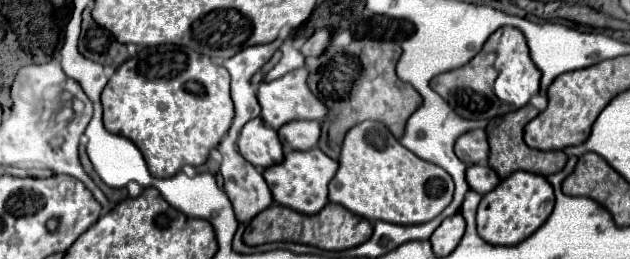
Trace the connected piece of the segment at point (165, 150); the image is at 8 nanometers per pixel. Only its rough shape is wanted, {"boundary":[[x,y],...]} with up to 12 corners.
{"boundary":[[140,48],[102,90],[104,128],[156,178],[200,166],[234,118],[230,74]]}

